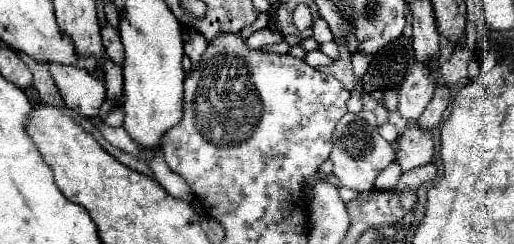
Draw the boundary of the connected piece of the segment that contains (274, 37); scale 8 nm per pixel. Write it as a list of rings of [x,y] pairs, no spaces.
[[[263,28],[263,30],[257,30],[253,36],[249,36],[245,44],[247,44],[249,48],[261,48],[261,46],[265,46],[265,44],[273,44],[273,42],[281,42],[281,40],[283,40],[281,34]]]

